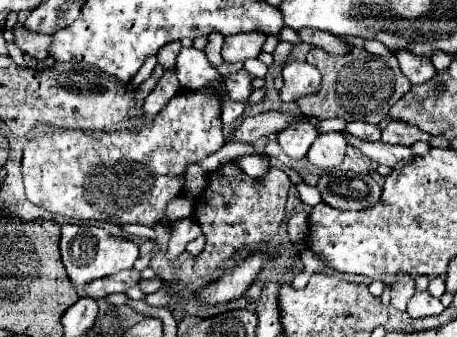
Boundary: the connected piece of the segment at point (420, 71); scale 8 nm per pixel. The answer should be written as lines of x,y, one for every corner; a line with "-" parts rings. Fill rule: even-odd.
398,51
396,59
400,63
400,71
410,79
410,83
420,85
430,81
436,75
436,69
432,65
432,61
426,61
426,57
418,57
418,55
410,55
410,51

